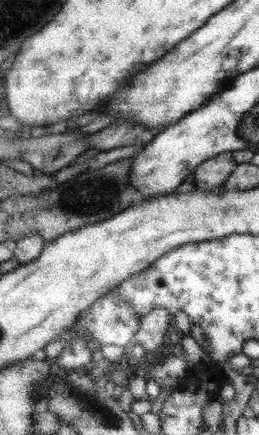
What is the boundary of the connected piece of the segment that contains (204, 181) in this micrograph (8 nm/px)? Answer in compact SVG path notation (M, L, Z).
M233 152L218 154L203 161L194 171L197 191L210 193L222 188L237 164Z

